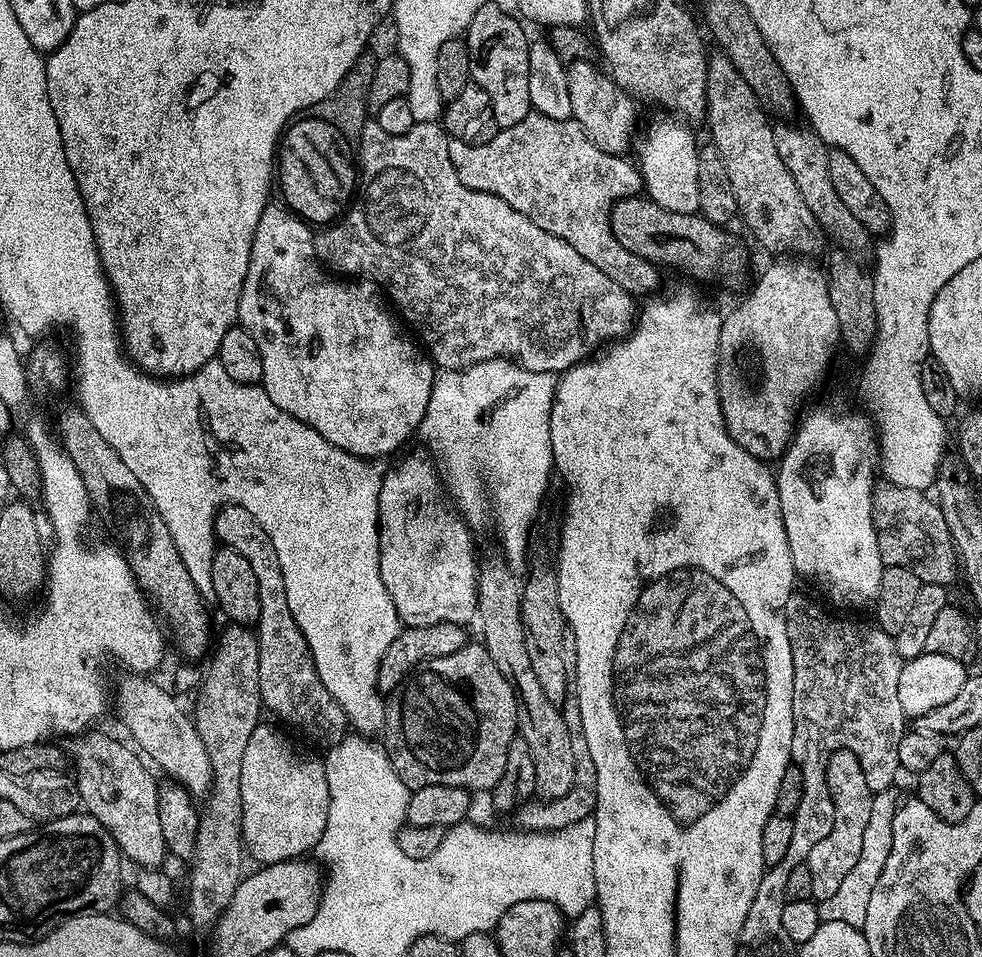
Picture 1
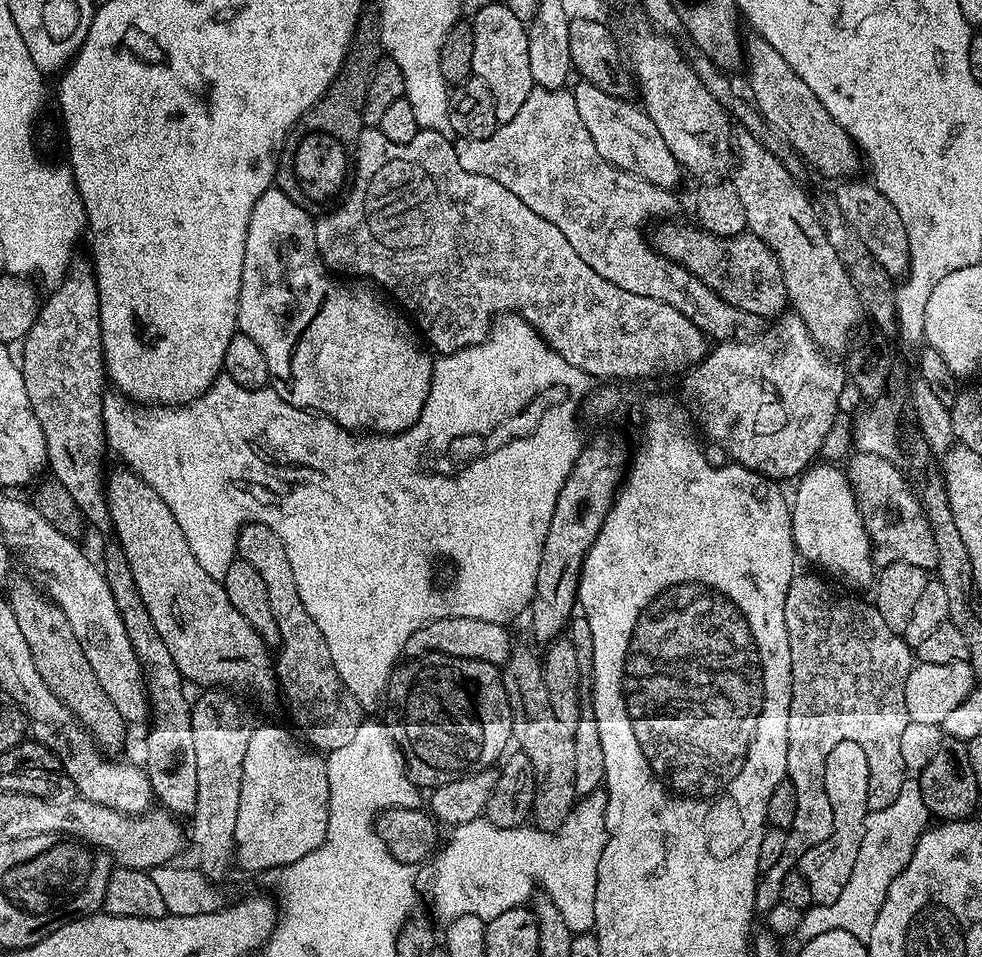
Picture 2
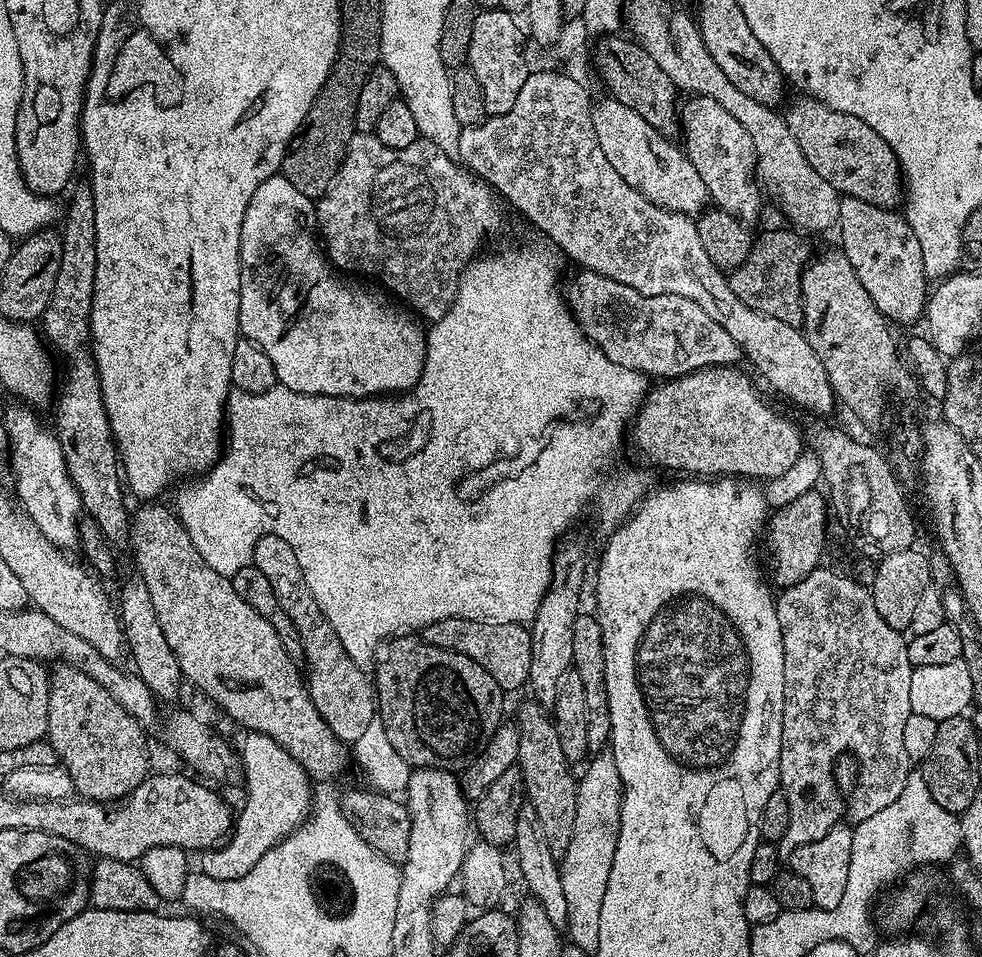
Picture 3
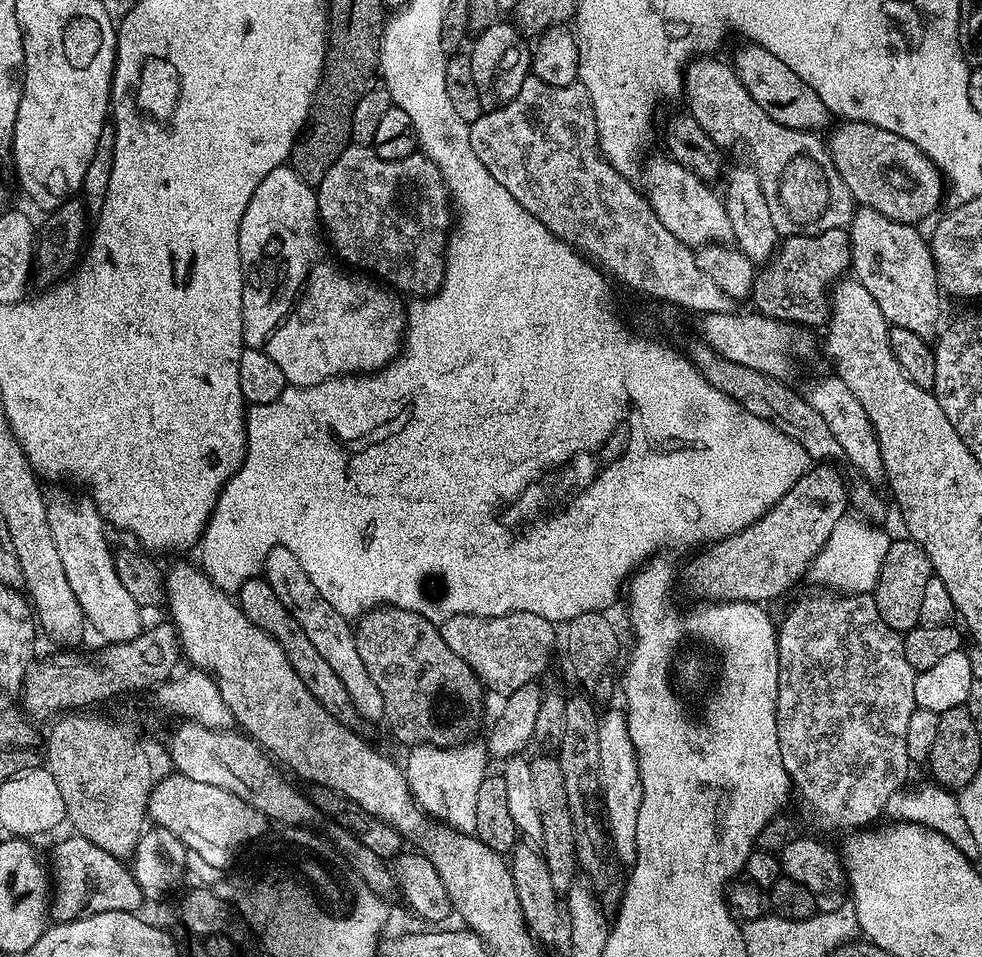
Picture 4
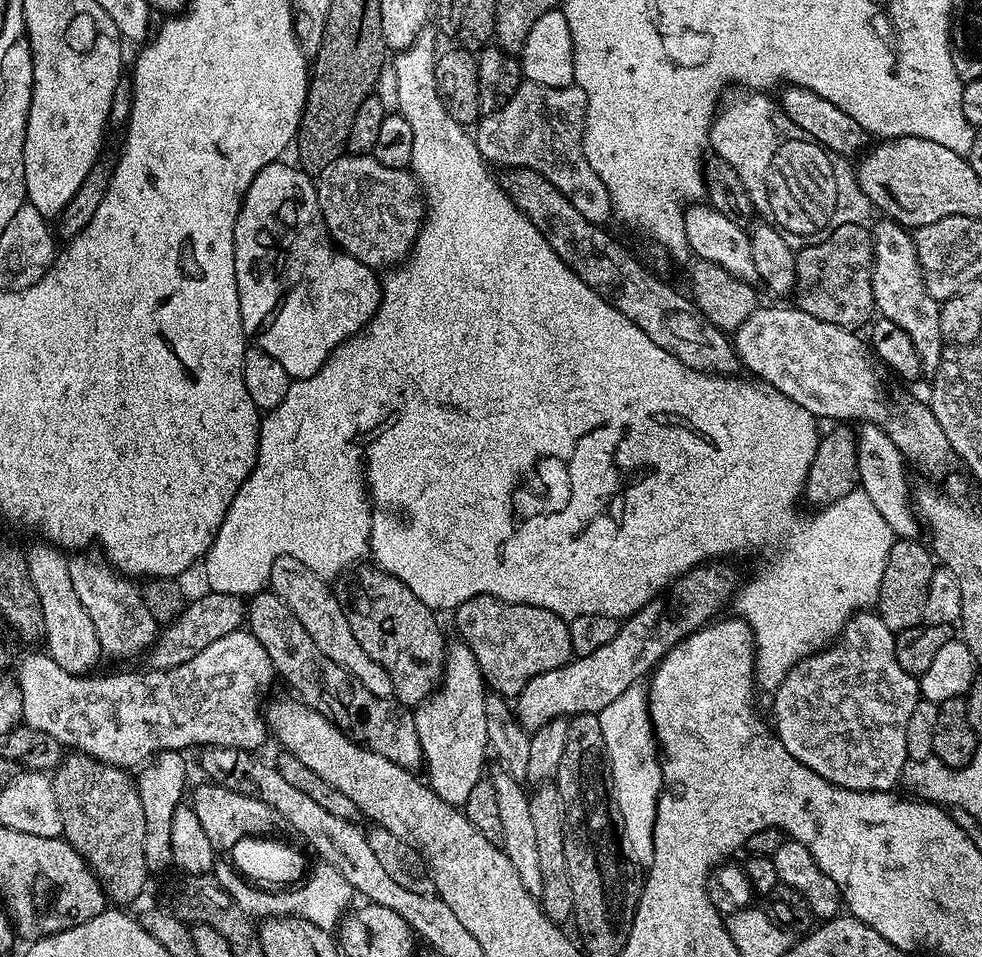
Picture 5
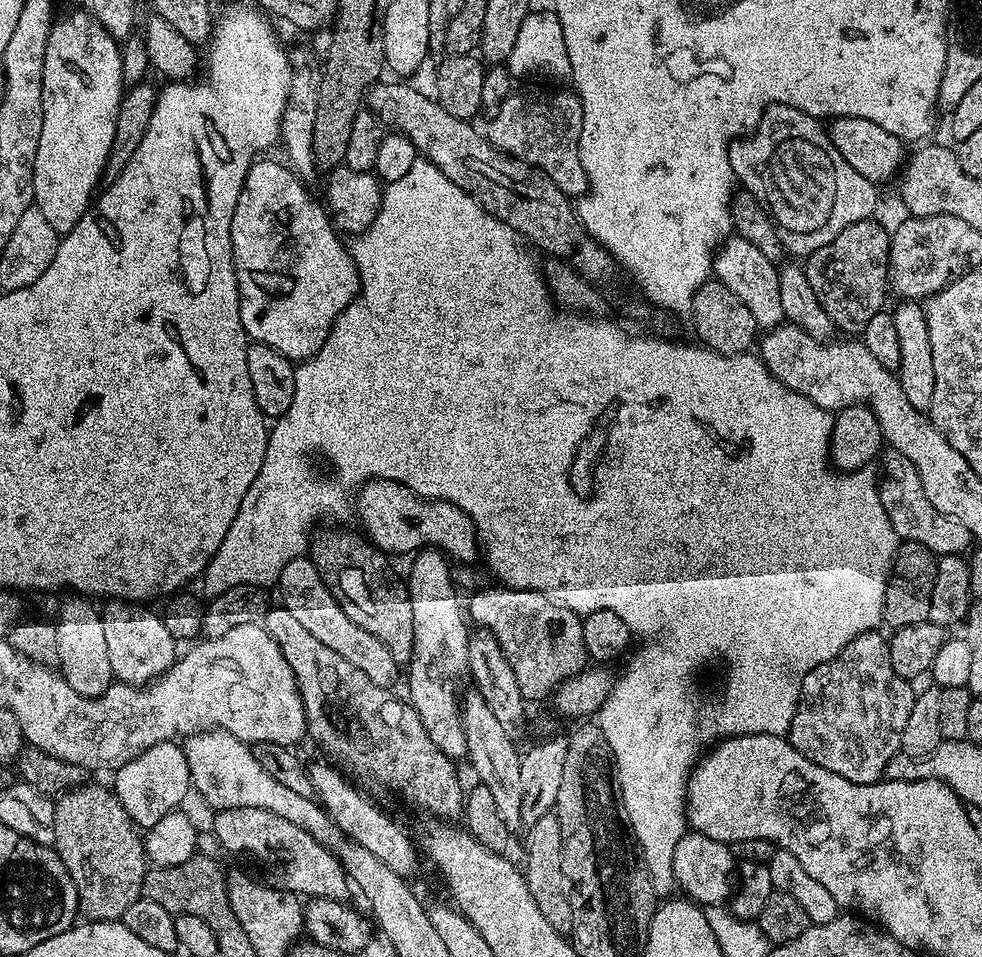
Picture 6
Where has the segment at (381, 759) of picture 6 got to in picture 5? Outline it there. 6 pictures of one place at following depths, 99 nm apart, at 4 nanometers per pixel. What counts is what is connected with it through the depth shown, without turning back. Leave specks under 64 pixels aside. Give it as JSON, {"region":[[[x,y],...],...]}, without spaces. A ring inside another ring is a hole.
{"region":[[[258,592],[247,601],[246,628],[266,650],[275,675],[296,688],[295,695],[306,706],[318,710],[318,714],[343,728],[356,743],[374,754],[382,754],[382,758],[390,758],[390,762],[409,770],[423,765],[424,755],[418,742],[415,715],[391,699],[383,700],[370,694],[354,674],[342,670],[338,662],[330,662],[330,658],[318,650],[314,638],[306,634],[306,626],[294,618],[294,610],[290,610],[276,592]]]}

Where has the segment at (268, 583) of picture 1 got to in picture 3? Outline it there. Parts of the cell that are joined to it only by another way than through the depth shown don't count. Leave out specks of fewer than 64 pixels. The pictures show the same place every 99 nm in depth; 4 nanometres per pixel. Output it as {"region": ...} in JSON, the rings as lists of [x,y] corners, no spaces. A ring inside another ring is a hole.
{"region":[[[266,534],[258,538],[258,542],[252,551],[252,565],[262,570],[262,575],[270,581],[270,587],[274,589],[274,598],[280,604],[282,610],[294,622],[294,630],[298,630],[298,638],[302,642],[304,651],[303,663],[306,668],[306,685],[310,698],[322,714],[326,726],[337,738],[351,746],[358,738],[362,738],[366,726],[377,719],[378,705],[376,702],[376,689],[363,667],[355,664],[342,650],[342,642],[338,642],[338,634],[334,634],[334,628],[322,610],[318,602],[314,602],[314,594],[310,586],[306,586],[306,574],[294,558],[294,550],[290,550],[290,542],[278,538],[274,534]]]}

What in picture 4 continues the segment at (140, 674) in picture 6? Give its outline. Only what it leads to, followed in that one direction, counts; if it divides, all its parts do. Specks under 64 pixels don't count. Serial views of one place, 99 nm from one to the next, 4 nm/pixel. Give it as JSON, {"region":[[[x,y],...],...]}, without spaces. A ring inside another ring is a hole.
{"region":[[[64,496],[61,500],[47,501],[48,525],[54,538],[54,547],[58,550],[58,559],[62,561],[62,570],[66,570],[66,582],[70,582],[70,590],[74,590],[74,598],[78,598],[78,606],[82,606],[84,619],[101,636],[101,641],[110,644],[130,642],[140,635],[145,627],[142,609],[133,596],[118,582],[118,572],[112,562],[113,551],[104,537],[106,521],[100,515],[91,499],[71,500]]]}

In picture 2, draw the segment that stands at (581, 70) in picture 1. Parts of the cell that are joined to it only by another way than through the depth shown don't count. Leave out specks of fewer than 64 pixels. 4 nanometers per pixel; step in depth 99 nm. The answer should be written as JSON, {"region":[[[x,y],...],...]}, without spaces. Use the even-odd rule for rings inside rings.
{"region":[[[580,80],[577,85],[577,88],[571,89],[574,106],[578,106],[582,126],[586,126],[590,139],[594,141],[594,150],[598,150],[598,154],[602,154],[602,158],[606,158],[606,162],[610,162],[616,168],[626,170],[646,182],[654,182],[654,186],[675,189],[680,176],[682,177],[682,165],[674,158],[674,154],[670,154],[670,146],[666,146],[658,126],[654,126],[654,122],[650,122],[643,107],[637,106],[635,103],[632,105],[631,99],[606,94],[602,90],[598,90],[598,86],[594,86],[589,80]]]}

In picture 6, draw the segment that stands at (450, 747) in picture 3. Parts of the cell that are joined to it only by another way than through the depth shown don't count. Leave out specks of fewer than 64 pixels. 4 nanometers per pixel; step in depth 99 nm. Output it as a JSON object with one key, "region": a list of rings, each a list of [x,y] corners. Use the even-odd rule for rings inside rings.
{"region":[[[359,531],[356,532],[324,532],[320,537],[313,539],[310,544],[310,559],[320,570],[320,577],[326,586],[336,595],[337,600],[344,605],[348,616],[362,630],[370,630],[392,654],[397,662],[404,662],[411,657],[414,640],[414,617],[411,602],[408,598],[408,585],[402,576],[392,569],[393,561],[379,548],[374,547],[372,541],[365,538]]]}

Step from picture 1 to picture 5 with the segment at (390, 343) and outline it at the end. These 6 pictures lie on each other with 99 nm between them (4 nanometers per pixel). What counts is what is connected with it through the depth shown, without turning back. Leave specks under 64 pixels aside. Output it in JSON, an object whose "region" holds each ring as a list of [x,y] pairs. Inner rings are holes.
{"region":[[[277,162],[258,170],[254,182],[250,182],[250,186],[246,190],[234,226],[234,274],[238,282],[238,302],[240,303],[245,337],[255,347],[266,350],[266,354],[270,354],[270,358],[278,358],[278,363],[286,369],[286,374],[293,380],[305,380],[313,376],[328,361],[332,351],[343,340],[347,340],[350,336],[359,336],[368,327],[380,305],[382,280],[373,269],[368,268],[362,262],[358,262],[358,258],[346,254],[341,248],[333,245],[332,236],[328,232],[326,222],[322,218],[322,210],[318,206],[318,194],[313,177],[309,176],[303,168],[295,163],[292,163],[293,165],[284,163]]]}

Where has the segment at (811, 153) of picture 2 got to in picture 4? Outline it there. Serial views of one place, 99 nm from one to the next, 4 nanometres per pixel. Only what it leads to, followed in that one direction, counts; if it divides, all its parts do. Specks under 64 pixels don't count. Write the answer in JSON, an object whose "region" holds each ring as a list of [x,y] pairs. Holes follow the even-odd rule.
{"region":[[[844,120],[837,123],[828,134],[826,147],[834,164],[834,170],[838,170],[838,178],[846,182],[846,190],[850,190],[853,201],[859,207],[878,210],[878,214],[886,214],[886,218],[894,218],[903,224],[919,225],[920,220],[926,219],[939,206],[940,200],[942,204],[940,170],[933,160],[926,158],[926,154],[918,150],[918,146],[914,146],[914,142],[906,142],[906,138],[898,134],[890,134],[890,130],[882,130],[882,126],[857,120]]]}

